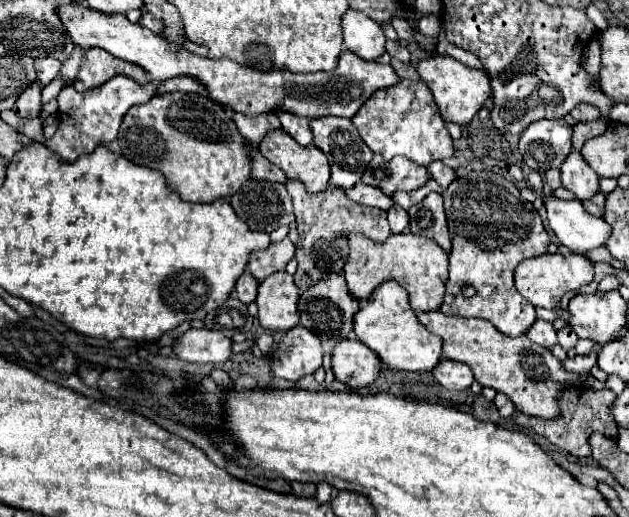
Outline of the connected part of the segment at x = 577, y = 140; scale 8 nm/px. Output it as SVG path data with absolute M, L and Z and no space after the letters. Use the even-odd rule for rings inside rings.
M596 119L596 121L590 121L590 123L576 123L572 127L572 131L574 131L572 133L572 147L576 151L580 151L582 145L584 145L584 141L602 135L606 129L608 129L608 123L604 119Z

